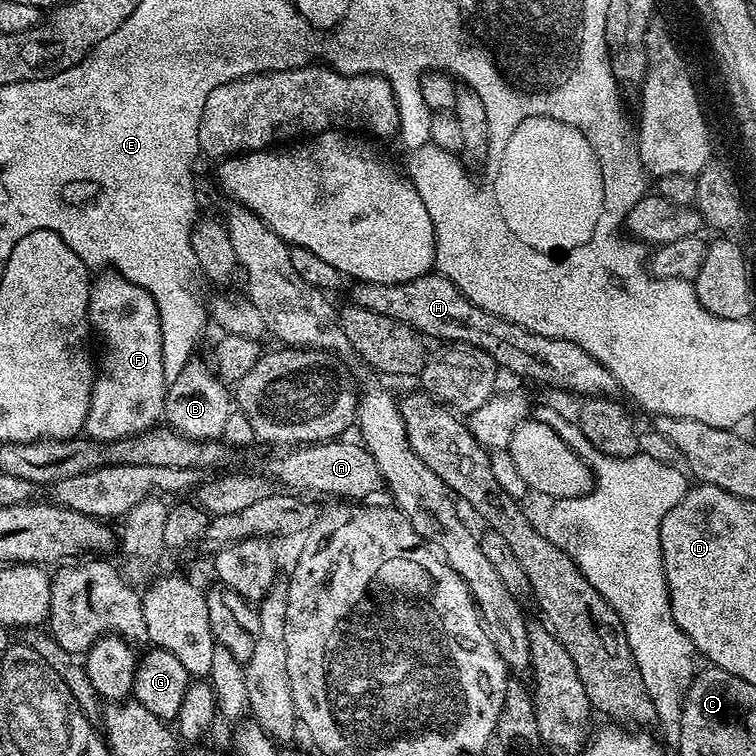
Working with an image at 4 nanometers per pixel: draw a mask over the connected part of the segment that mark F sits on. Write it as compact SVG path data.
M104 270L93 279L88 303L91 331L100 335L104 353L98 356L98 371L92 386L92 402L84 423L83 435L89 440L107 442L137 436L161 423L164 411L166 381L162 370L162 326L154 298L142 286L131 284L114 270Z

